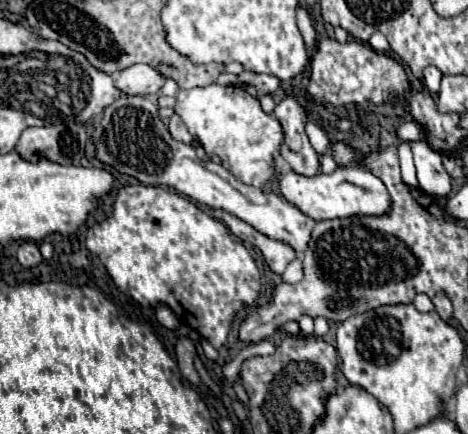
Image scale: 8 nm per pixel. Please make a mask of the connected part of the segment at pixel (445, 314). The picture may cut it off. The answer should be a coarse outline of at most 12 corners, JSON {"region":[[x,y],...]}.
{"region":[[438,293],[432,299],[442,321],[452,319],[452,303]]}

